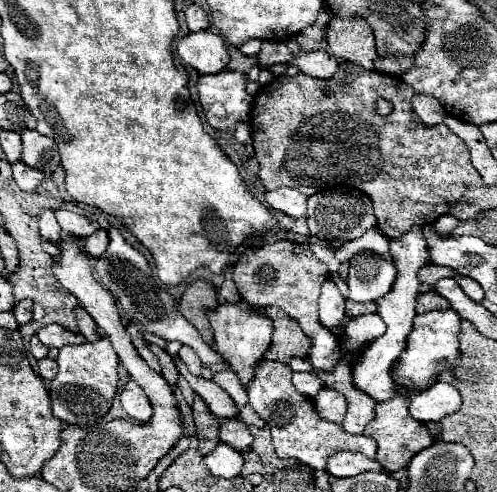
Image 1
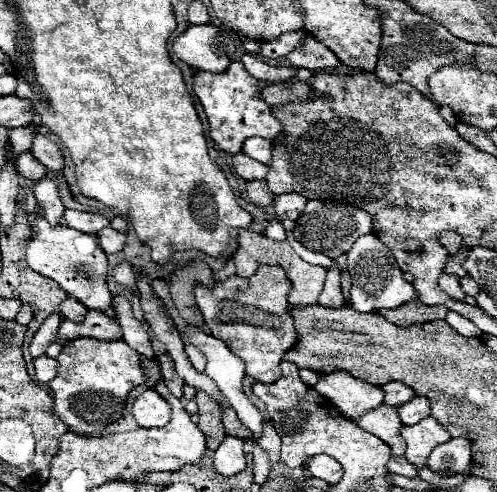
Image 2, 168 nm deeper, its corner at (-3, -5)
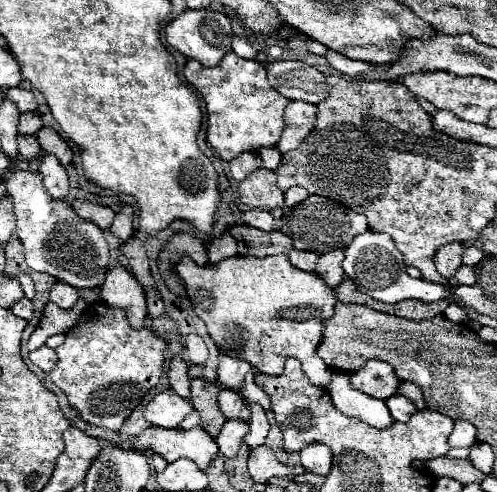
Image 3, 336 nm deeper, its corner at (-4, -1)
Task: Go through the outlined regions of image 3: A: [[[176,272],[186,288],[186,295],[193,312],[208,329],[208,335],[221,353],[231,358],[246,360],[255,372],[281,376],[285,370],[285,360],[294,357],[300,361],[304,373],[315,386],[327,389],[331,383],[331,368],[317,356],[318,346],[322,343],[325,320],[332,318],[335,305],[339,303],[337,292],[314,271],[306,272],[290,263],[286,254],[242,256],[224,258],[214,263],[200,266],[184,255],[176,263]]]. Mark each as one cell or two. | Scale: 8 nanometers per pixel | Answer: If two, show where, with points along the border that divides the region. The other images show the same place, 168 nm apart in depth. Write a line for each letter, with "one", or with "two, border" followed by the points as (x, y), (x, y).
A: one

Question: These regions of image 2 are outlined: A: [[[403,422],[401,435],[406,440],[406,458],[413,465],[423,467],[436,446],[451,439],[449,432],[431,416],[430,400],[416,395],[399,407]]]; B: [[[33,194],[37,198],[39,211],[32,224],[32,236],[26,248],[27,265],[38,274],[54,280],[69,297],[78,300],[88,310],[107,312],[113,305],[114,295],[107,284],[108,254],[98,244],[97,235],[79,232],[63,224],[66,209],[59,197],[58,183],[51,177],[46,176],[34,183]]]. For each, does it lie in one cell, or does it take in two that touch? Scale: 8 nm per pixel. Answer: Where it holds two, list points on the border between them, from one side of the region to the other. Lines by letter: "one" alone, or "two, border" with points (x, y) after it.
A: two, border (430, 416), (428, 415), (412, 425), (403, 425)
B: two, border (39, 210), (41, 215), (53, 226), (62, 224)

